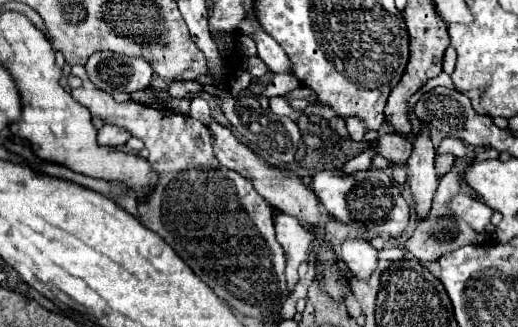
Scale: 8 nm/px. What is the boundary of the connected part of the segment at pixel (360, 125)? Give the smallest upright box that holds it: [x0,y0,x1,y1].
[344,117,366,142]

